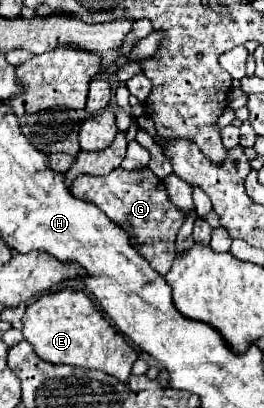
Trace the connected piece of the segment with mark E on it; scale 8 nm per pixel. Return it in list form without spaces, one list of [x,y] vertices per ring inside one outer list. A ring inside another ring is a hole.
[[[73,288],[47,292],[29,304],[23,316],[23,336],[41,360],[103,370],[115,376],[119,382],[127,382],[133,362],[137,360],[137,352],[97,310],[93,300],[85,292]]]

